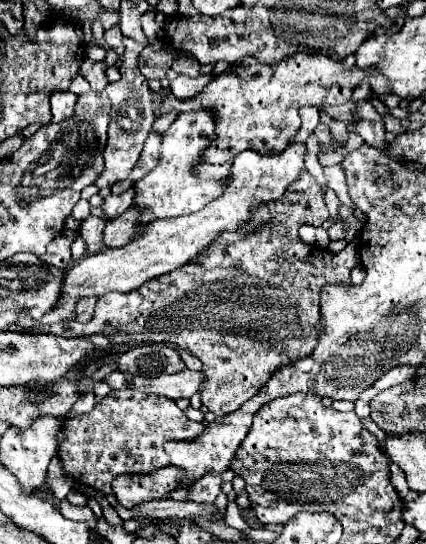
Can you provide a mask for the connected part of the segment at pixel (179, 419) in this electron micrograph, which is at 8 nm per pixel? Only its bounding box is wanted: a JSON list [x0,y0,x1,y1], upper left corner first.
[59,390,203,494]

